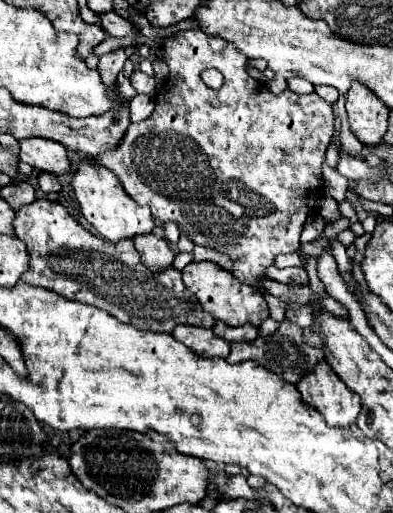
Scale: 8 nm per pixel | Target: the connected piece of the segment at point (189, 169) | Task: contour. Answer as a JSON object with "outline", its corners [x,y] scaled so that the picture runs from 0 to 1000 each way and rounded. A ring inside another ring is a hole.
{"outline":[[[501,55],[425,74],[410,97],[430,129],[430,152],[394,191],[389,222],[354,242],[333,242],[308,281],[257,300],[247,316],[303,347],[349,398],[379,398],[394,425],[435,429],[496,476],[578,495],[598,511],[598,542],[659,561],[654,546],[674,542],[669,526],[695,515],[705,495],[756,491],[771,437],[827,370],[817,320],[852,253],[847,211],[802,179],[751,183],[725,175],[710,187],[695,183],[669,160],[628,144],[618,105]],[[522,133],[567,140],[573,160],[557,175],[537,175],[511,156]]]}

